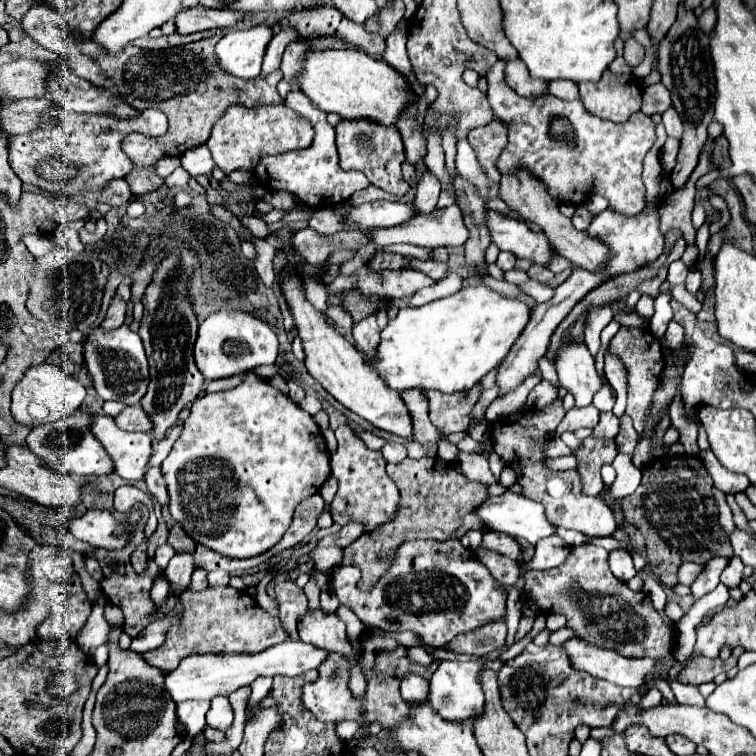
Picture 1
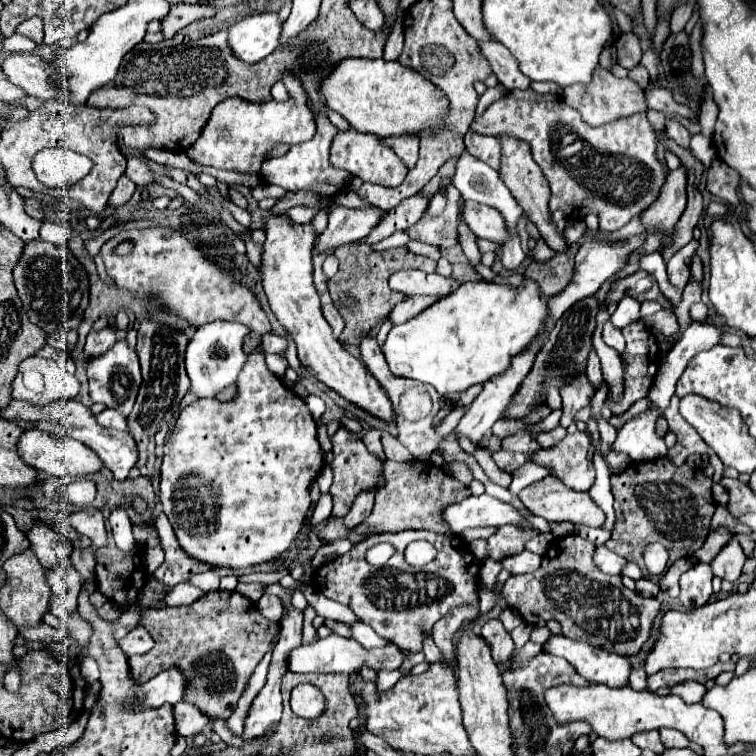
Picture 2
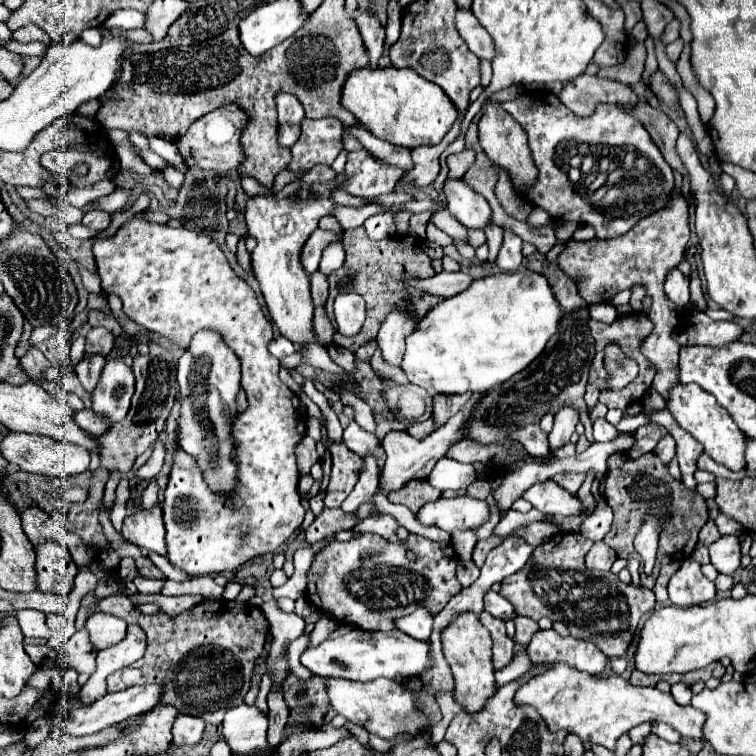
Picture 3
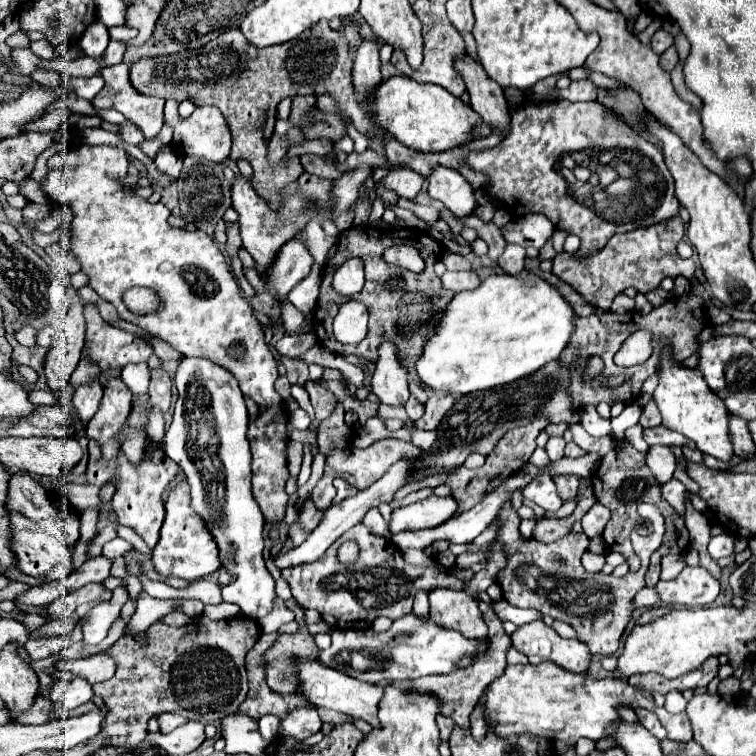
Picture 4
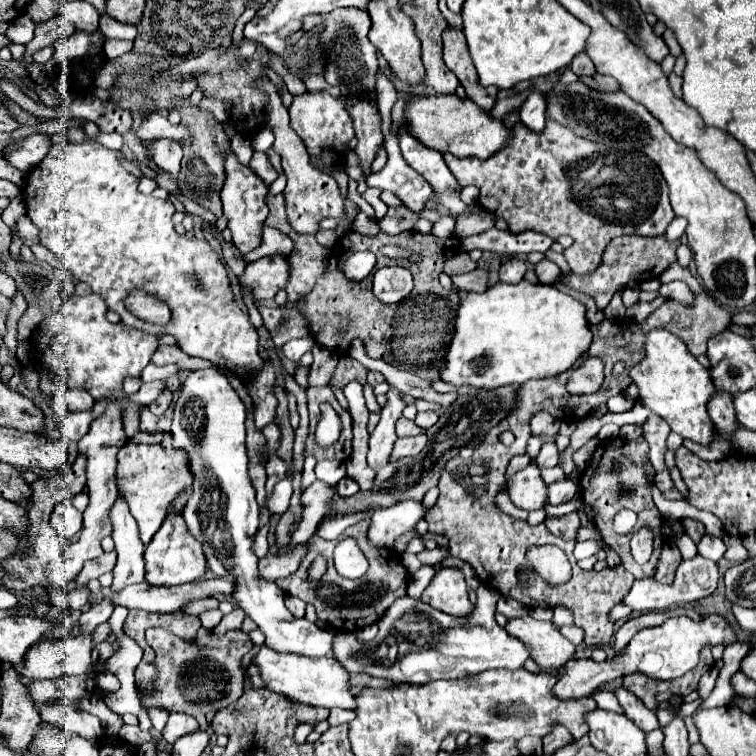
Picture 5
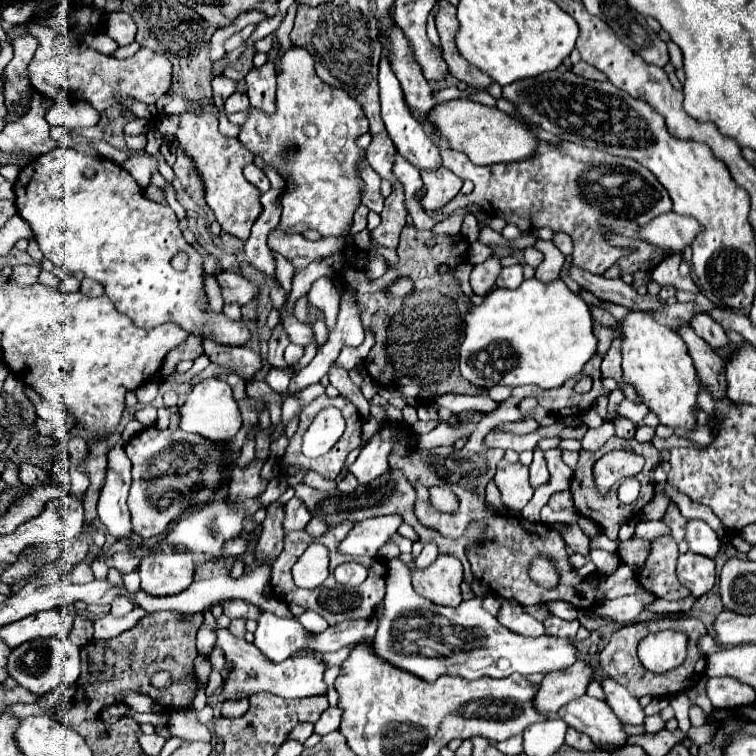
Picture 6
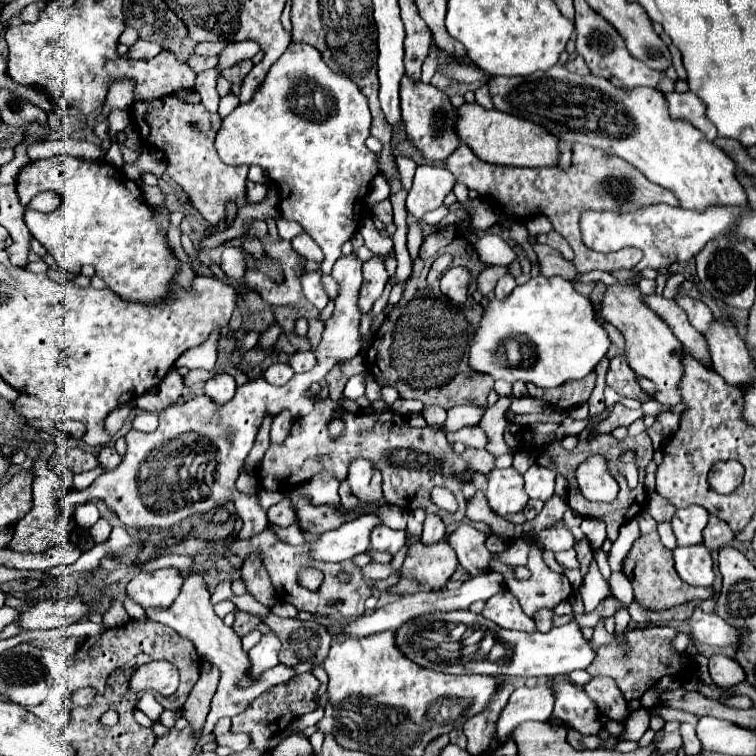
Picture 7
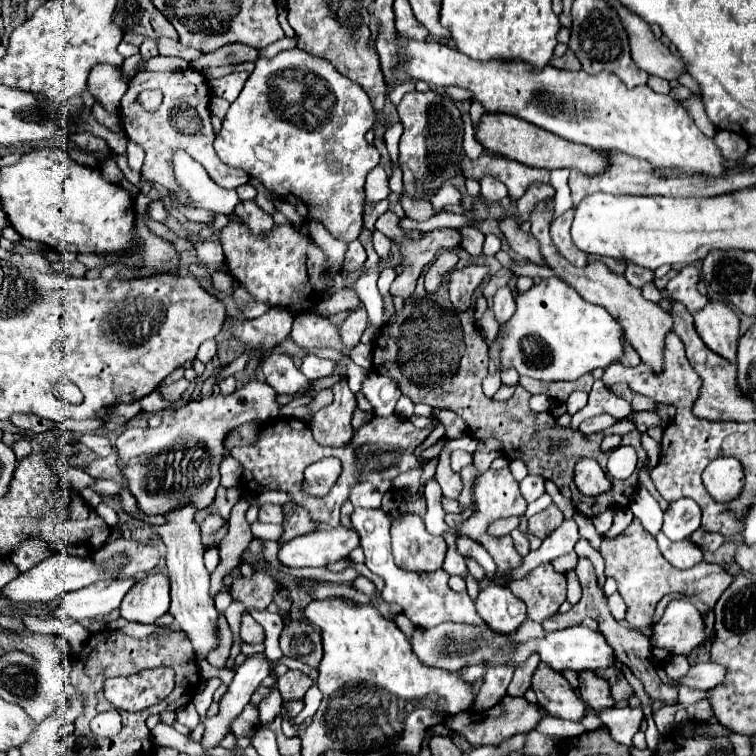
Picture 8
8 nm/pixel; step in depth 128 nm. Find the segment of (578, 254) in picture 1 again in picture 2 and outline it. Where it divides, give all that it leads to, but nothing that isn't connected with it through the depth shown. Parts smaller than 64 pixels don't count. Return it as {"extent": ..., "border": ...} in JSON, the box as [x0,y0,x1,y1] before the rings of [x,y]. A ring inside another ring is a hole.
{"extent":[500,136,568,252],"border":[[[502,136],[502,166],[500,166],[500,178],[502,182],[510,188],[512,196],[516,198],[516,202],[522,206],[522,210],[526,212],[528,220],[534,222],[534,226],[538,228],[540,236],[544,238],[544,242],[556,250],[556,252],[564,252],[568,250],[568,242],[564,240],[564,234],[558,232],[556,224],[552,222],[550,210],[548,210],[548,200],[550,200],[550,186],[548,180],[544,178],[542,170],[536,166],[536,162],[532,160],[530,148],[526,146],[526,142],[520,142],[516,138],[506,138]]]}

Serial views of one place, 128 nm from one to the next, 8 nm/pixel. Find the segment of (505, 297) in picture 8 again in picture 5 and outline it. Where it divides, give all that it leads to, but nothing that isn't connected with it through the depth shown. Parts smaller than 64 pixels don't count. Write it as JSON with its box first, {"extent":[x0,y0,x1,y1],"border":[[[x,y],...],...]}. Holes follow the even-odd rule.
{"extent":[500,258,526,284],"border":[[[510,258],[500,268],[500,280],[506,284],[518,284],[524,278],[524,272],[526,272],[526,262],[520,258]]]}

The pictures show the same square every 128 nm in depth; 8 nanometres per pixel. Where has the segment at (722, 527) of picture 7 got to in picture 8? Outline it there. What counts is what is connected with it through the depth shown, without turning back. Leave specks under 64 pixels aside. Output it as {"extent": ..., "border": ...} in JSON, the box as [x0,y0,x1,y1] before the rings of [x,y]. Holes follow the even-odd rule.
{"extent":[692,528,724,551],"border":[[[698,528],[698,530],[692,534],[692,540],[694,540],[700,548],[708,551],[716,550],[724,543],[724,538],[721,534],[710,534],[710,532],[706,532],[704,528]]]}

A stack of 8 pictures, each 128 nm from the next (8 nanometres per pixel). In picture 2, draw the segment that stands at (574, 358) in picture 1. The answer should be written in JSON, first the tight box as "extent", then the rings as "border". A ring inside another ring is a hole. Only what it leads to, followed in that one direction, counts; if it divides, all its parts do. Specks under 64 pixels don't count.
{"extent":[560,374,596,429],"border":[[[580,374],[580,378],[576,378],[576,382],[568,382],[568,386],[564,386],[564,390],[560,390],[560,392],[562,392],[562,408],[564,408],[560,426],[567,429],[574,422],[576,412],[590,404],[592,396],[596,394],[596,388],[588,380],[586,374]]]}

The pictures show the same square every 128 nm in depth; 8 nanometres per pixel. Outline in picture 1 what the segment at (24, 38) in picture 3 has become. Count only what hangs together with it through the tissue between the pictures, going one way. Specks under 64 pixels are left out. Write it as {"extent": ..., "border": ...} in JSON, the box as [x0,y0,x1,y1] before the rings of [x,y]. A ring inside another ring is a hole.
{"extent":[22,6,282,196],"border":[[[32,6],[32,10],[28,10],[28,14],[24,14],[22,18],[22,30],[30,34],[42,48],[54,50],[59,54],[59,58],[66,62],[66,68],[76,76],[86,78],[92,84],[114,92],[116,96],[120,96],[124,102],[128,102],[138,110],[158,108],[168,116],[170,128],[164,136],[146,138],[140,134],[130,134],[122,142],[124,152],[130,156],[134,166],[138,166],[126,176],[134,196],[158,190],[164,184],[164,180],[158,178],[150,166],[162,156],[182,156],[186,150],[206,144],[214,122],[220,116],[224,116],[226,108],[230,106],[258,108],[270,102],[278,102],[276,84],[282,78],[280,70],[276,70],[270,76],[258,76],[252,80],[234,78],[222,72],[214,56],[214,46],[220,40],[220,36],[204,38],[200,42],[166,50],[142,50],[132,44],[124,46],[124,54],[108,58],[104,50],[100,50],[100,46],[96,46],[92,40],[72,39],[62,14],[56,14],[52,6]]]}

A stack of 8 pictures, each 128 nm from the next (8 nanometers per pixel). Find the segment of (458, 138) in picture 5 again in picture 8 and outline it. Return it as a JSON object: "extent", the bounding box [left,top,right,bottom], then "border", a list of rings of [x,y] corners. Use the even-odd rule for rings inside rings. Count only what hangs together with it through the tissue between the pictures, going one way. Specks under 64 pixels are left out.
{"extent":[476,114,608,174],"border":[[[482,114],[480,122],[476,124],[476,140],[488,150],[490,154],[498,154],[510,160],[516,160],[520,164],[532,166],[532,168],[576,168],[584,174],[596,174],[608,164],[608,156],[600,150],[568,142],[544,128],[532,126],[530,122],[524,122],[520,118],[512,118],[508,114]]]}

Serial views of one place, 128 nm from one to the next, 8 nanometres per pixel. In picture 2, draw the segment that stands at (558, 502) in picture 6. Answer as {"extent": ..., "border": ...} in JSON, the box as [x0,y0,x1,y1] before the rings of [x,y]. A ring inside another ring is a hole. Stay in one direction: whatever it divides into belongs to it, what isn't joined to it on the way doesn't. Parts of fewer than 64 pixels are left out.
{"extent":[490,432,596,492],"border":[[[586,432],[566,434],[556,446],[548,450],[540,450],[532,456],[534,462],[550,466],[552,474],[558,476],[568,488],[578,492],[588,492],[594,484],[596,472],[588,460],[590,436]],[[508,450],[490,452],[490,456],[498,464],[498,468],[502,468],[506,472],[514,472],[516,468],[520,468],[526,462],[526,456],[524,454],[514,454],[514,452],[508,452]]]}

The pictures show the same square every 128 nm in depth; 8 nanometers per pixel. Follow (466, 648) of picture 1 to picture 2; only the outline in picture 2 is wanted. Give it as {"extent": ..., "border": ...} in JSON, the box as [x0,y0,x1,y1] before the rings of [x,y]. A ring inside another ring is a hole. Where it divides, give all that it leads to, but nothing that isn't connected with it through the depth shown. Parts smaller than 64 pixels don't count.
{"extent":[480,618,514,662],"border":[[[492,618],[482,626],[482,634],[480,634],[492,650],[492,657],[495,662],[504,662],[510,658],[510,652],[514,650],[514,642],[510,638],[510,634],[504,630],[504,626],[500,624],[500,620]]]}

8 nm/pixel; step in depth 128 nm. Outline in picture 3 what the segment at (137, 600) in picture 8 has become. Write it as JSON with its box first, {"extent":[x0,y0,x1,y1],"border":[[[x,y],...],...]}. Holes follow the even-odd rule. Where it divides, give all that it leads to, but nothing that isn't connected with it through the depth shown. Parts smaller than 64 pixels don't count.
{"extent":[92,218,308,576],"border":[[[132,218],[126,224],[122,224],[114,236],[98,240],[92,246],[92,252],[96,256],[102,290],[106,294],[120,296],[124,312],[130,320],[184,348],[190,344],[190,338],[198,330],[202,328],[218,330],[224,334],[226,344],[238,354],[242,364],[242,388],[246,390],[248,396],[248,408],[240,412],[232,422],[234,424],[232,456],[238,466],[236,476],[238,486],[232,494],[214,492],[204,482],[204,474],[196,458],[180,450],[180,446],[174,442],[174,464],[170,470],[170,480],[164,490],[164,502],[162,502],[168,560],[172,562],[172,566],[182,568],[192,576],[208,576],[208,574],[234,572],[242,564],[254,560],[256,556],[274,554],[300,528],[306,514],[306,508],[302,506],[298,494],[300,472],[296,462],[296,448],[306,436],[308,412],[302,406],[300,398],[292,390],[286,390],[278,378],[280,362],[272,358],[266,348],[268,342],[272,340],[272,322],[264,316],[254,290],[240,276],[236,276],[226,256],[210,236],[186,228],[170,228],[166,224],[150,224],[146,220]]]}

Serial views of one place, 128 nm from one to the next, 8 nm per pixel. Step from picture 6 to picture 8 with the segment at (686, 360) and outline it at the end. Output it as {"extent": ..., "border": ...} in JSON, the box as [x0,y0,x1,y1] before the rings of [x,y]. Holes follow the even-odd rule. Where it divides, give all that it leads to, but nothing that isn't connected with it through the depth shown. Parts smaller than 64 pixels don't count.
{"extent":[530,200,672,374],"border":[[[542,200],[536,210],[532,212],[530,216],[530,224],[532,224],[532,234],[534,238],[540,242],[542,246],[542,254],[548,262],[548,266],[564,280],[568,282],[584,300],[592,302],[592,304],[598,304],[602,308],[608,310],[608,314],[612,318],[616,318],[624,330],[624,338],[632,344],[632,348],[638,352],[640,360],[650,366],[650,370],[654,374],[660,374],[662,368],[664,368],[664,338],[668,332],[672,332],[672,316],[668,312],[664,312],[658,304],[654,302],[648,302],[640,288],[634,288],[624,276],[616,276],[612,274],[602,262],[594,262],[594,264],[588,264],[586,268],[576,268],[572,266],[564,256],[560,256],[560,252],[556,250],[556,246],[552,246],[552,240],[550,240],[550,234],[548,234],[548,226],[550,226],[550,220],[552,220],[552,200]]]}

